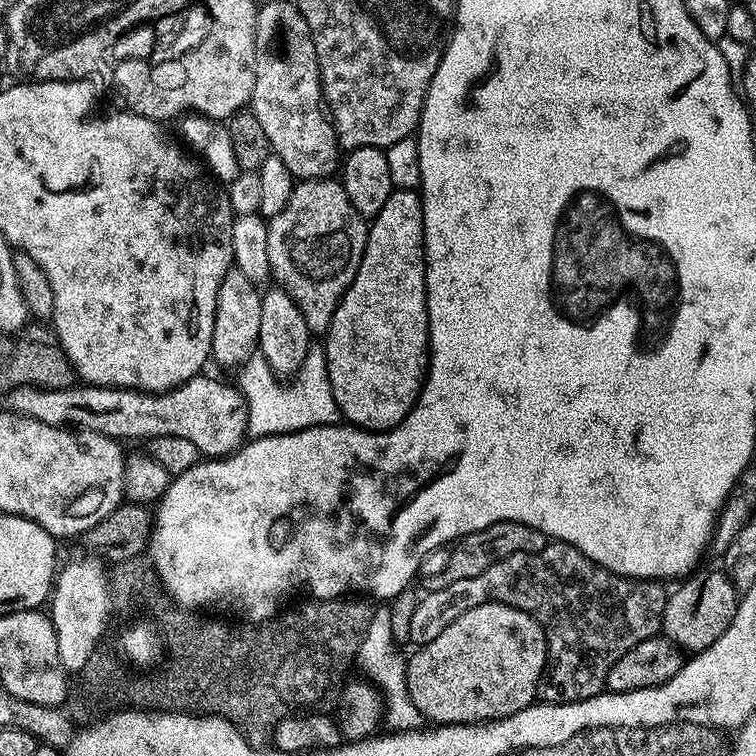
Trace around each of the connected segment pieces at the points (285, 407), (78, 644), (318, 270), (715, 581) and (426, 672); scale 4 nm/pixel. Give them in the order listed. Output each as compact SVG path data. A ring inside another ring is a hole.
M309 347L306 358L302 362L300 371L296 373L289 388L260 388L256 392L255 363L243 365L239 373L238 387L244 397L250 402L258 399L264 400L264 416L255 417L256 424L266 436L282 436L285 432L301 432L307 428L321 428L324 424L334 424L341 419L340 407L334 402L334 390L330 390L328 367L324 357L323 347ZM244 372L244 373L243 373Z
M88 558L92 560L76 560L73 564L68 564L59 569L58 575L55 577L54 580L54 591L51 593L50 596L50 605L52 604L52 610L50 610L50 617L52 620L54 634L57 635L57 644L58 644L58 658L60 659L60 664L63 669L65 670L78 670L82 666L86 666L86 662L88 659L92 657L92 653L97 651L98 645L101 643L100 635L104 632L104 626L108 622L108 612L110 616L110 611L112 608L112 604L110 601L110 580L109 577L106 575L106 568L103 568L102 565L99 564L99 559L96 558Z
M336 178L297 183L286 210L268 220L266 254L271 279L302 310L309 333L327 333L334 310L362 262L368 229L365 217L354 210L343 183Z
M723 571L699 572L689 575L681 588L671 589L662 625L663 635L688 654L706 651L726 634L738 603L737 590Z
M486 603L466 610L434 638L434 642L419 645L416 653L407 657L406 682L410 698L421 711L423 719L436 726L446 724L483 724L501 720L518 710L537 703L538 682L548 661L548 643L539 622L530 614L505 604Z

